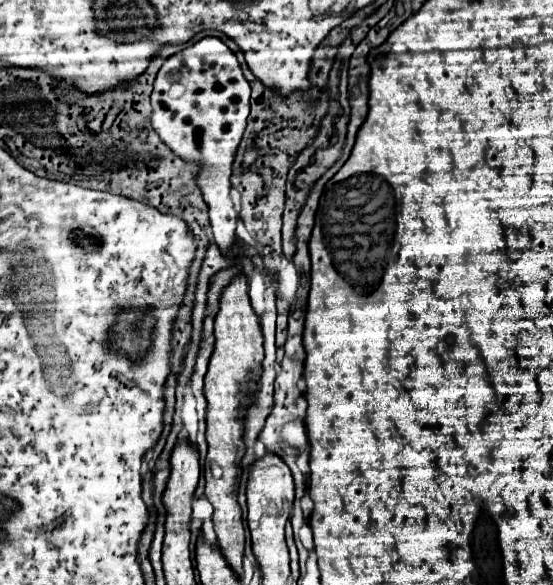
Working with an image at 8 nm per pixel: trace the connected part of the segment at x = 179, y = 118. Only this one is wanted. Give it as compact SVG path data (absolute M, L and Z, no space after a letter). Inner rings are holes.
M203 37L187 49L167 57L153 81L151 125L175 155L199 167L195 183L201 187L209 207L213 239L223 253L237 241L237 211L229 197L229 177L235 151L247 127L249 97L251 87L243 77L237 55L219 37Z

